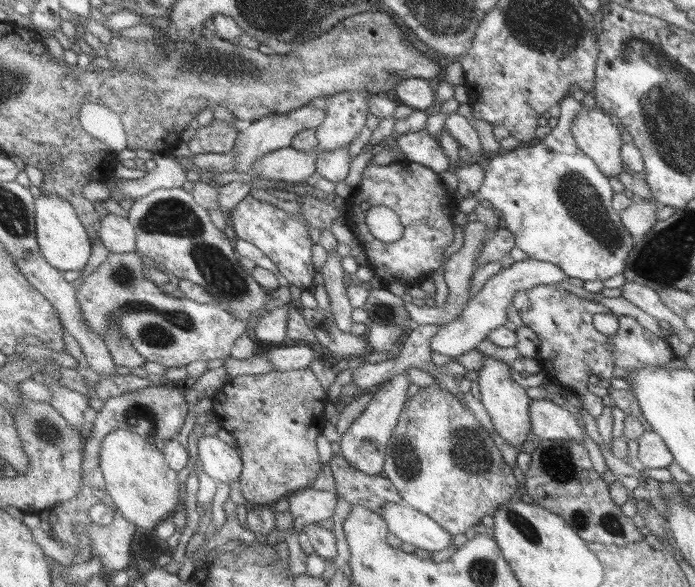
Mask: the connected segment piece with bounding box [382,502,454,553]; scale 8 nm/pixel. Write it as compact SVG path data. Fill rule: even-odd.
M405 502L386 505L382 516L388 522L389 531L404 543L428 553L454 546L454 536L442 524Z

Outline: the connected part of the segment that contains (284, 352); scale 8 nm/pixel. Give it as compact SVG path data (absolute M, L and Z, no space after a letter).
M293 345L272 348L267 355L275 364L275 370L306 370L321 356L309 345Z

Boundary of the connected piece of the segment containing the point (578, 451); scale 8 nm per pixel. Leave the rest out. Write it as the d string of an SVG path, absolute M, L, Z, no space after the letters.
M541 440L531 456L524 488L534 500L534 504L564 519L586 543L626 547L642 542L644 537L638 532L634 522L611 500L609 486L602 475L594 471L582 441Z

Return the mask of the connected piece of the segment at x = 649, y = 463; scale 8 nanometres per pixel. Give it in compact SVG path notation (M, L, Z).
M644 431L638 438L638 466L643 468L666 468L673 462L666 443L655 432Z

